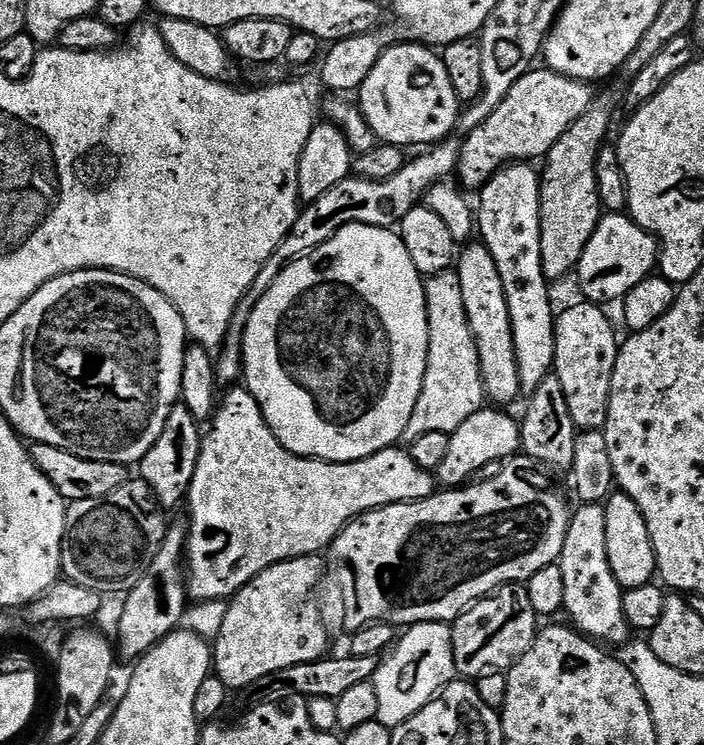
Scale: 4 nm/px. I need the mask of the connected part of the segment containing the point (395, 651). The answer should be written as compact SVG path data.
M447 623L413 624L381 659L374 677L378 690L376 719L390 729L404 724L422 710L447 684L457 679L452 649L452 630Z

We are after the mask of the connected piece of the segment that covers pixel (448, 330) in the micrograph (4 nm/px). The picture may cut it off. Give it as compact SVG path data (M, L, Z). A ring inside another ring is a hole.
M443 275L425 279L426 310L428 311L428 361L418 406L406 426L403 439L411 442L422 434L452 433L478 409L485 407L484 382L480 377L480 358L472 331L462 306L462 290L455 278L444 284Z

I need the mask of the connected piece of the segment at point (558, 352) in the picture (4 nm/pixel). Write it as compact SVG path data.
M579 302L580 304L572 304L563 313L562 311L556 317L556 349L554 350L554 375L558 378L558 382L562 382L562 394L566 394L566 407L570 410L570 418L574 418L574 426L580 432L599 432L603 429L606 422L606 414L610 406L610 386L614 378L614 362L618 351L618 339L616 340L616 332L612 329L612 324L608 321L608 316L603 311L601 305L591 302Z

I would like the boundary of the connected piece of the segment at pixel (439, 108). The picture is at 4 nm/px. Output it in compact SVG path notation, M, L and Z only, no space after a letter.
M400 42L389 46L378 58L374 70L370 70L366 82L358 89L358 107L374 130L377 141L401 146L435 146L457 131L462 101L454 94L454 86L450 84L450 74L446 74L443 59L432 52L435 51L431 47L415 42Z

